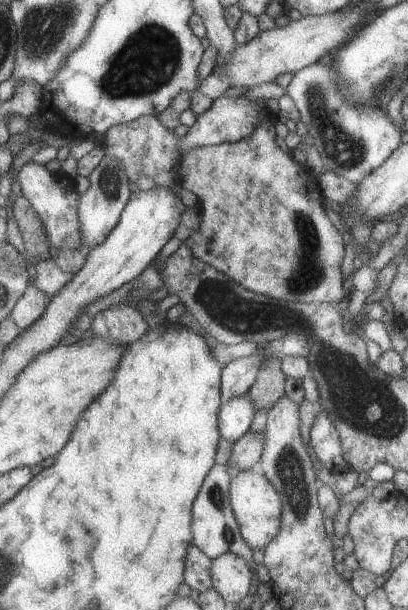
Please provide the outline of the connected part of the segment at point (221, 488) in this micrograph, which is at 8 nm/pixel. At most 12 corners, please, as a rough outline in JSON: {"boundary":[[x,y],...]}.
{"boundary":[[214,463],[191,506],[192,544],[208,558],[251,562],[229,499],[231,472]]}

